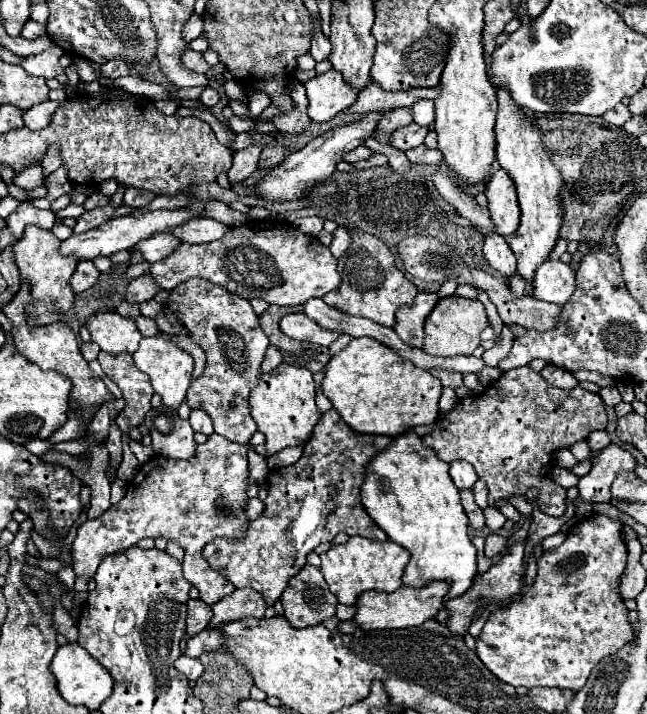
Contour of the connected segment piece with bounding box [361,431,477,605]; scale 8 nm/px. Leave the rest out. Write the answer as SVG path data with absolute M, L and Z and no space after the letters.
M413 431L403 433L401 437L393 439L393 443L379 455L373 457L365 483L361 487L361 503L367 509L369 517L387 533L387 537L411 553L411 559L403 573L405 587L427 587L433 581L447 581L449 591L443 597L443 605L449 599L461 597L473 585L477 577L477 563L475 563L475 545L467 535L467 517L463 505L459 501L459 489L453 485L449 477L449 465L439 461L435 453L421 443Z

